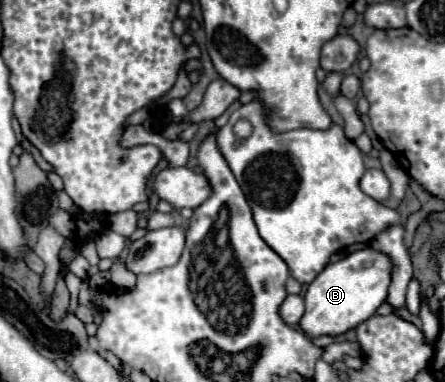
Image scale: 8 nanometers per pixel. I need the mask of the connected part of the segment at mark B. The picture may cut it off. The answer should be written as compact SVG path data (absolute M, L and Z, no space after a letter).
M375 247L353 251L341 261L327 265L305 293L305 315L299 321L301 329L309 337L335 337L373 317L377 307L383 305L387 297L387 287L391 283L391 267L391 259Z

